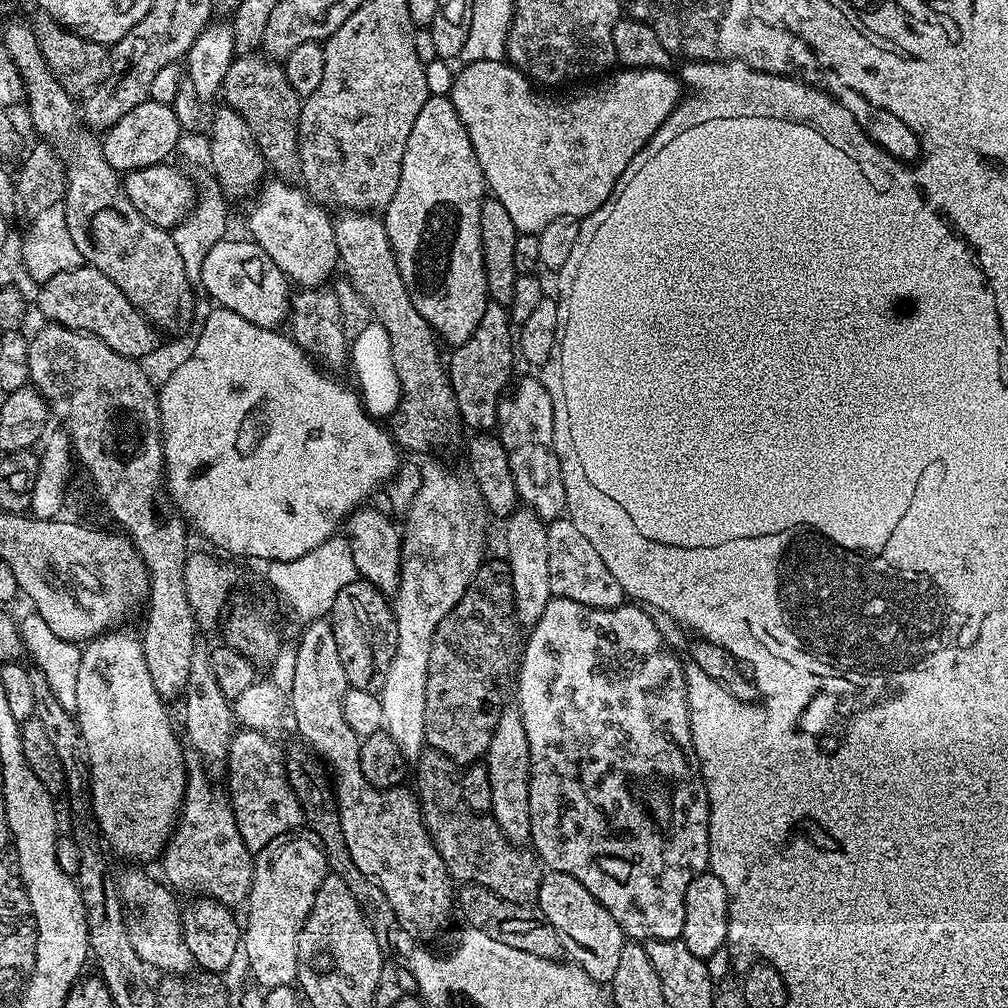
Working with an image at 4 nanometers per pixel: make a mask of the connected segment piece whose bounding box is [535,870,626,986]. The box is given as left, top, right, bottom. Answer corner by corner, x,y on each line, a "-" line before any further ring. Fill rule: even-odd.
551,870
541,875
535,903
550,926
557,931
563,955
597,984
611,985
618,971
618,960
625,946
626,937
618,922
614,922
610,910
606,910
606,906
598,903
594,894
590,894
590,890
586,890
586,886
578,882
578,878
565,872

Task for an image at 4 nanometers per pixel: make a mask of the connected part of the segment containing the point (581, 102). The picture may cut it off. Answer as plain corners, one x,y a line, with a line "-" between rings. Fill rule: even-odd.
479,60
473,64
464,64
461,69
461,72
455,73
452,81
450,91
452,105
454,110
458,110
458,118
462,118
462,126
466,126
466,134
470,134
474,154
484,171
484,183
487,191
495,196
498,202
502,202
502,206
506,206
506,211
510,213
510,219
513,220
517,233
520,234
538,234
543,228
550,226
550,222
554,222
554,218
563,216
583,218
589,216
594,210
598,210
598,206
602,206
610,198
610,194
614,190
618,178
622,178
626,166
630,166
630,162
635,156
648,145
650,138
654,138
654,134
660,129
662,122
666,122
666,118
670,118
670,114
682,99
681,81
675,75
672,77
668,73
670,71
663,67
628,66
620,70
624,72
613,71
611,75
604,78
609,78
609,80
601,79
596,82
601,82
601,84
596,84
593,88
578,93
577,96
568,96
565,100
560,96
543,96
542,93
535,92
535,90
540,90
534,87
533,81
504,60

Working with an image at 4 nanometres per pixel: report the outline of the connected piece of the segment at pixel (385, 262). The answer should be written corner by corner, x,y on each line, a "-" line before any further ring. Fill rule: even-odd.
344,210
339,214
341,216
335,217
332,229
343,275
368,304
374,320
386,328
400,379
401,400
390,417
390,435
401,449
428,452
443,440
452,440
462,432
460,411
448,380
448,370
445,361
440,361
441,345
426,318
422,318
422,314
414,310
414,302
410,302
406,282
402,282
402,274
398,274
398,262
383,219
355,210

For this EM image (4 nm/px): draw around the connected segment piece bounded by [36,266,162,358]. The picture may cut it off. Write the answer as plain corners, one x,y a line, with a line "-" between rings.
81,266
54,273
39,285
38,290
40,293
36,296
36,304
47,323
60,324
75,332
87,332
106,342
106,346
118,354
141,358
162,343
161,333
152,321
132,305
130,298
126,298
126,294
122,294
122,290
118,290
118,286
114,286
106,274
96,268

